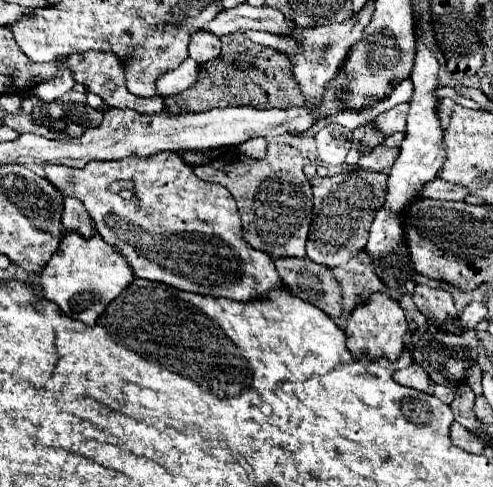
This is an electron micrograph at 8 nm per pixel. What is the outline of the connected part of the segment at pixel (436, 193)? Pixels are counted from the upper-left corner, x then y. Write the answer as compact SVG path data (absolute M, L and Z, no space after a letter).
M434 179L434 181L428 181L428 185L420 191L422 197L428 197L428 199L450 199L450 201L462 201L468 193L466 189L458 187L458 185L452 185L452 183L446 183L442 179Z

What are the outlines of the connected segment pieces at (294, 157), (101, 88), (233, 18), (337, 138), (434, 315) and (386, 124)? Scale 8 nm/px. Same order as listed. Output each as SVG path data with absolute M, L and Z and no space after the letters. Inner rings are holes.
M268 143L264 159L214 159L204 165L194 165L194 173L206 181L222 183L238 201L244 241L272 257L306 257L306 239L312 223L312 187L304 175L302 153L290 145Z
M76 53L76 55L70 55L66 57L64 65L68 67L68 71L72 73L74 81L84 85L86 93L96 93L104 99L106 105L112 105L112 107L122 107L122 109L134 109L138 113L166 113L166 103L162 101L162 97L148 97L148 99L142 99L142 97L134 97L126 85L124 85L124 73L122 73L122 61L118 61L118 57L114 57L112 53Z
M238 5L234 9L228 9L220 13L210 25L206 25L204 31L210 31L218 37L230 35L242 29L258 29L258 31L268 31L268 33L290 33L296 27L294 21L286 19L278 9L270 9L268 5L262 7L252 7L252 5Z
M328 125L316 135L318 157L326 165L342 165L352 145L352 131L342 125Z
M418 283L414 287L414 303L416 307L428 317L428 321L432 321L434 325L442 325L448 319L454 319L458 315L456 307L454 307L454 299L448 291L444 291L442 287L428 287Z
M400 103L400 105L392 107L390 111L378 115L376 117L378 129L382 129L382 133L386 133L386 135L392 135L396 131L406 131L408 109L410 109L410 103Z

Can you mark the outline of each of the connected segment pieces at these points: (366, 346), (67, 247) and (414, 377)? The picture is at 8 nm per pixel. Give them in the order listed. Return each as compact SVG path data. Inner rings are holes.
M372 293L366 301L360 301L346 321L346 345L358 357L366 353L370 359L374 357L388 357L398 359L404 349L404 335L408 331L404 309L396 299L386 293Z
M72 229L62 237L60 249L44 267L40 287L44 297L58 303L66 315L90 325L96 323L108 303L114 301L132 283L132 279L134 273L126 257L122 257L114 245L108 245L96 229L90 239Z
M412 365L412 367L408 367L408 369L396 371L396 373L394 373L394 381L400 383L400 385L406 385L406 387L424 391L424 389L428 387L430 377L426 375L426 371L424 371L420 365Z

